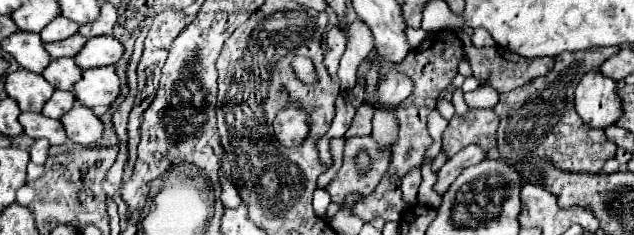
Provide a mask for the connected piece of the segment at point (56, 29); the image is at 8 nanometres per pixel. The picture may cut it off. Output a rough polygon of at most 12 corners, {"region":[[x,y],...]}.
{"region":[[58,17],[40,31],[44,43],[56,43],[78,33],[78,25]]}

